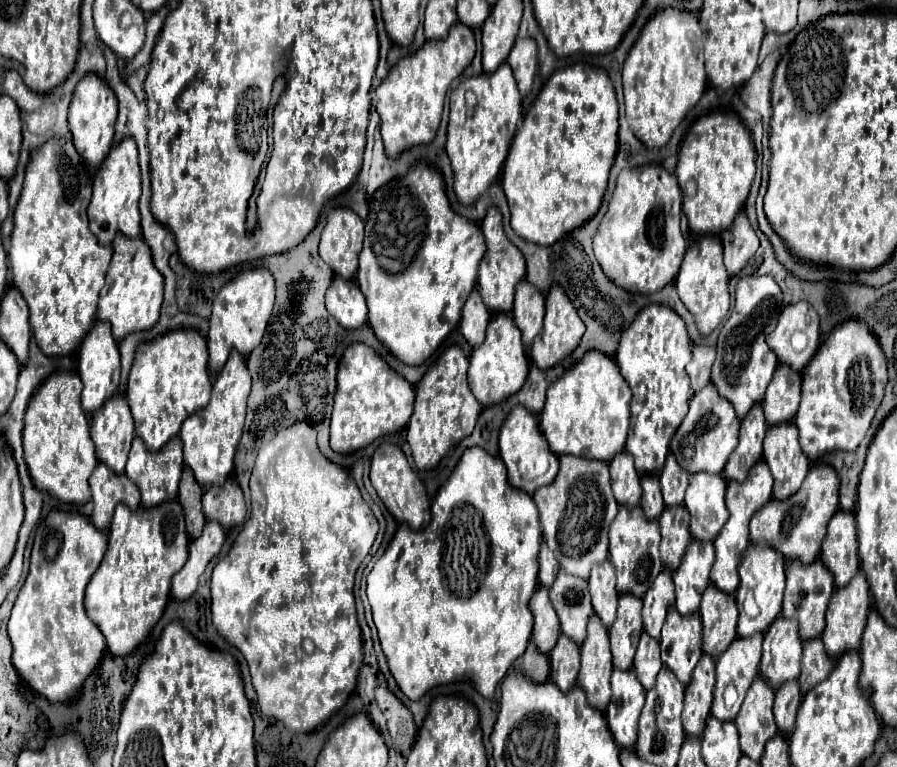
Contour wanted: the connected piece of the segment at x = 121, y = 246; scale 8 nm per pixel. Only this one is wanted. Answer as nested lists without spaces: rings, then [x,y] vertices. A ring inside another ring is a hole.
[[[117,234],[113,240],[113,260],[107,270],[105,286],[99,292],[99,312],[97,316],[113,326],[113,336],[123,340],[131,332],[149,330],[159,320],[159,310],[163,304],[163,278],[153,266],[149,246],[143,238],[125,238]]]

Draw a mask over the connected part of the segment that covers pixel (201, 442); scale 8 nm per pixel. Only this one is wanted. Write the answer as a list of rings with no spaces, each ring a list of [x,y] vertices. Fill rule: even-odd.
[[[231,350],[227,364],[215,378],[211,402],[199,412],[191,414],[183,422],[179,432],[185,452],[185,464],[193,470],[197,482],[205,486],[221,486],[221,482],[225,482],[227,476],[231,474],[235,450],[243,432],[249,390],[251,390],[251,378],[245,366],[245,358],[237,350]]]

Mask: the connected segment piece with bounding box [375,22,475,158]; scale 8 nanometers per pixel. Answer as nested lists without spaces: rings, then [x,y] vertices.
[[[461,22],[449,28],[447,38],[427,40],[415,54],[401,58],[377,86],[377,112],[381,116],[381,136],[389,158],[417,144],[429,144],[441,122],[445,94],[451,82],[471,64],[475,56],[473,30]]]

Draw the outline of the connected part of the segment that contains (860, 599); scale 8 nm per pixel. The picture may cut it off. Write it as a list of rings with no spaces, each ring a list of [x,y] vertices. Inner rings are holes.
[[[859,570],[851,582],[847,586],[841,586],[833,592],[831,600],[829,600],[829,608],[827,608],[827,624],[823,630],[823,644],[825,650],[831,658],[841,656],[845,650],[857,650],[861,644],[861,634],[867,622],[867,612],[871,606],[871,598],[869,598],[869,584],[867,578],[863,574],[863,570]]]

